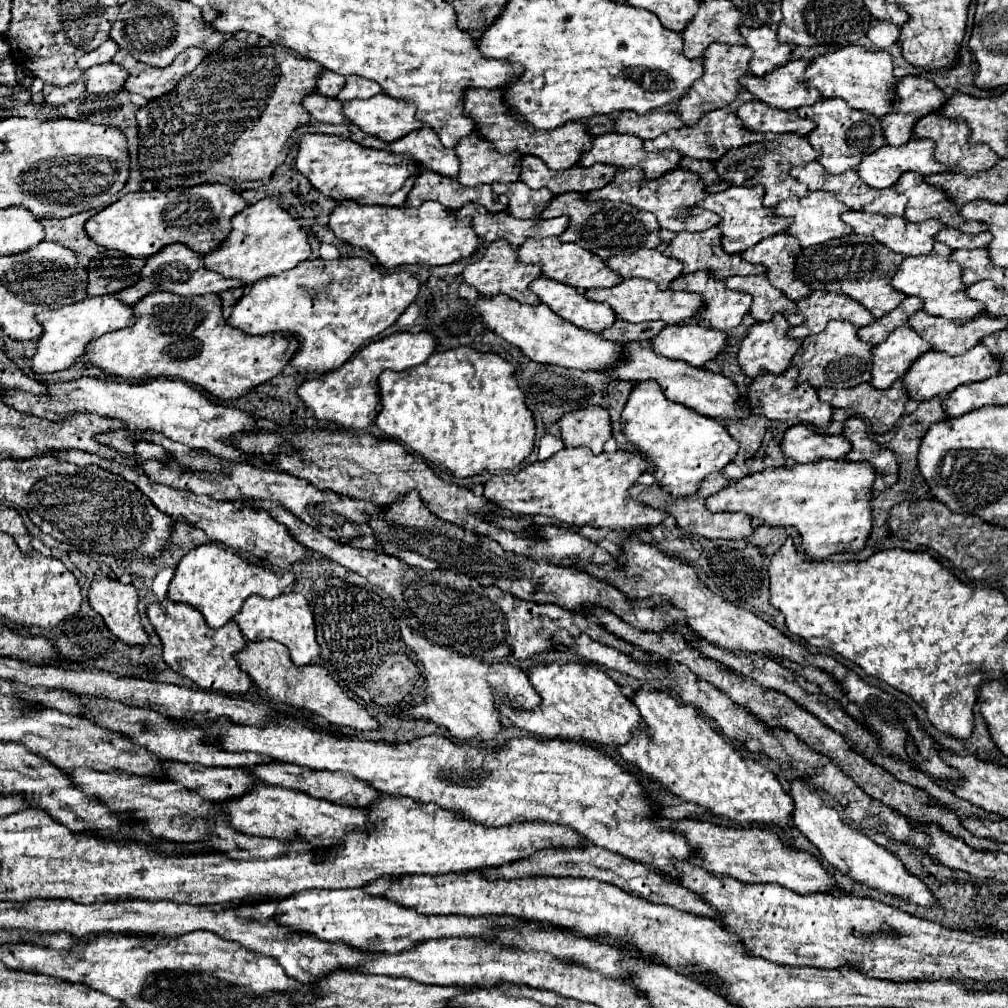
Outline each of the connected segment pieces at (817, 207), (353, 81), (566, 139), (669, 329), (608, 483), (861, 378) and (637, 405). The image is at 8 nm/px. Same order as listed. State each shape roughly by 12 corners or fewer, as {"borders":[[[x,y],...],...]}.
{"borders":[[[832,192],[798,200],[786,232],[802,248],[846,236]],[[346,76],[338,100],[370,98],[382,88],[362,76]],[[464,90],[464,116],[500,154],[552,170],[590,146],[582,122],[540,132],[512,114],[500,90]],[[700,324],[666,326],[652,352],[704,366],[726,332]],[[564,448],[484,496],[514,514],[628,530],[668,514],[628,496],[636,452]],[[830,320],[792,358],[798,384],[852,388],[870,380],[870,344]],[[638,382],[624,436],[658,486],[690,496],[738,442],[714,418]]]}

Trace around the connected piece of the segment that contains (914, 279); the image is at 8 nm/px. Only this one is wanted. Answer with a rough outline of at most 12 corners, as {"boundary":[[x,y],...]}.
{"boundary":[[952,250],[906,258],[890,284],[924,312],[970,320],[984,304],[964,294]]}

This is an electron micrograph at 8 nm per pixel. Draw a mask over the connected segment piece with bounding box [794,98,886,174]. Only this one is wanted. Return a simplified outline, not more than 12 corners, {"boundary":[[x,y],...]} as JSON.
{"boundary":[[840,98],[796,108],[830,174],[886,144],[880,120]]}

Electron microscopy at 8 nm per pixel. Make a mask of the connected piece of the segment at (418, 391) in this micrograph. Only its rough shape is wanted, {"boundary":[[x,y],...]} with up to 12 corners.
{"boundary":[[469,346],[378,380],[378,428],[456,478],[534,448],[514,366]]}

